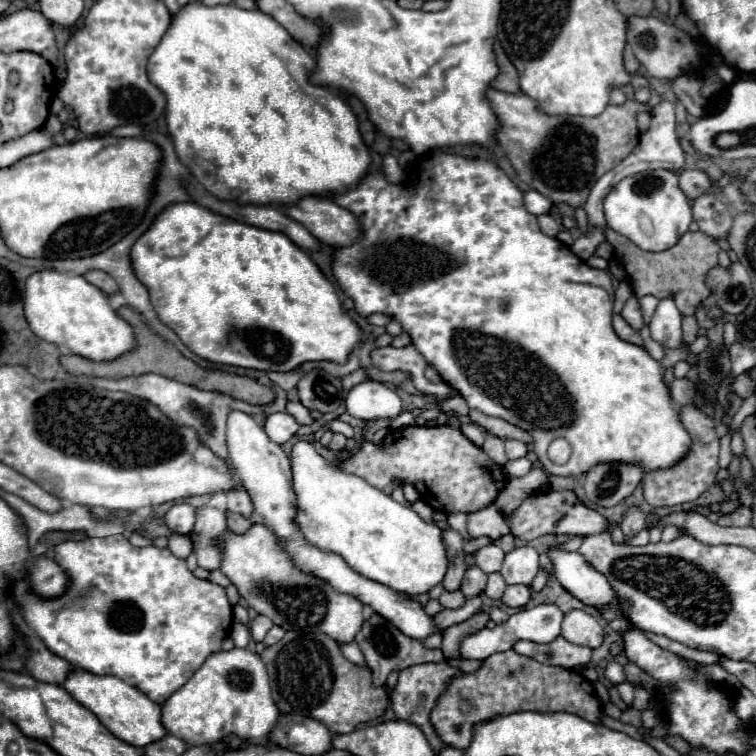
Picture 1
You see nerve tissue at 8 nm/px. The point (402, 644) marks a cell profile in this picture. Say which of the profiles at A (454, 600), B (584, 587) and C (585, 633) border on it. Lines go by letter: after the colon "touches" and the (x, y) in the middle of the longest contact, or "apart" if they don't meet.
A: apart
B: apart
C: apart

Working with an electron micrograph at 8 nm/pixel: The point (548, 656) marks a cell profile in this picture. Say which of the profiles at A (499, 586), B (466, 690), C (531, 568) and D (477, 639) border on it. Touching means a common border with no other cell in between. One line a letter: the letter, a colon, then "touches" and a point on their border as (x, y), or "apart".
A: apart
B: touches (540, 661)
C: apart
D: touches (536, 641)

